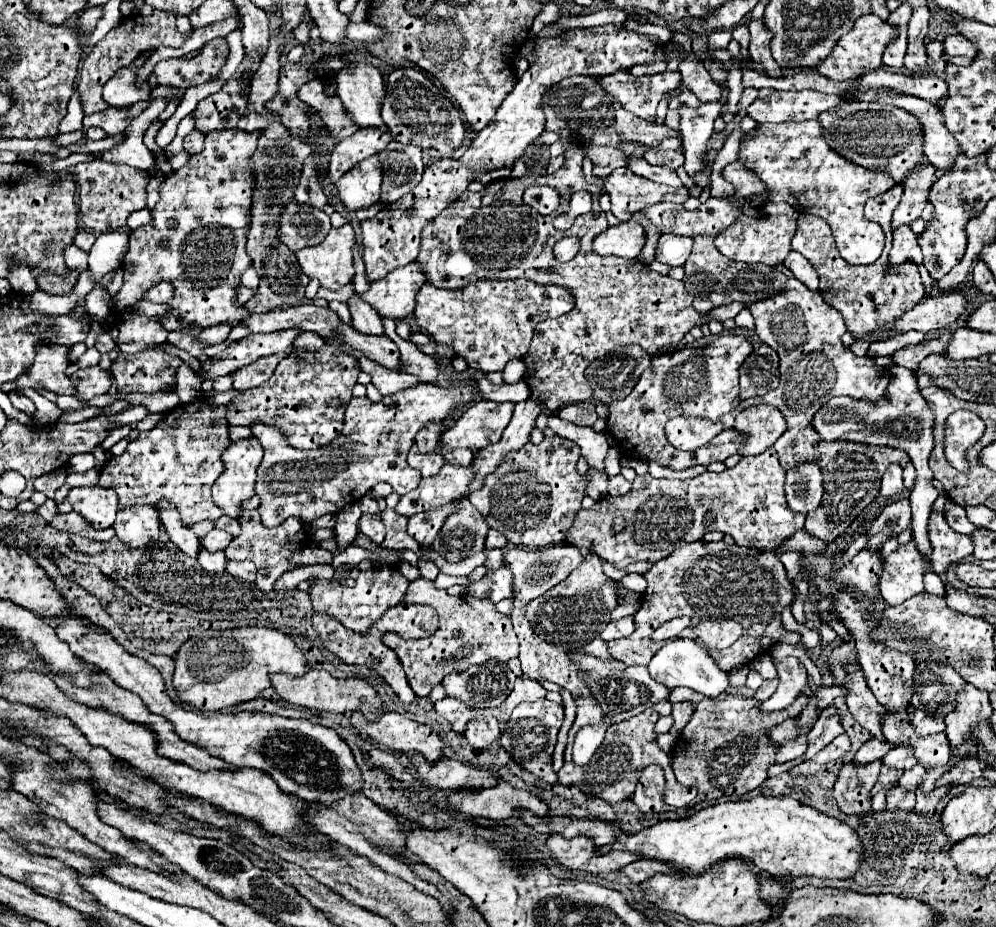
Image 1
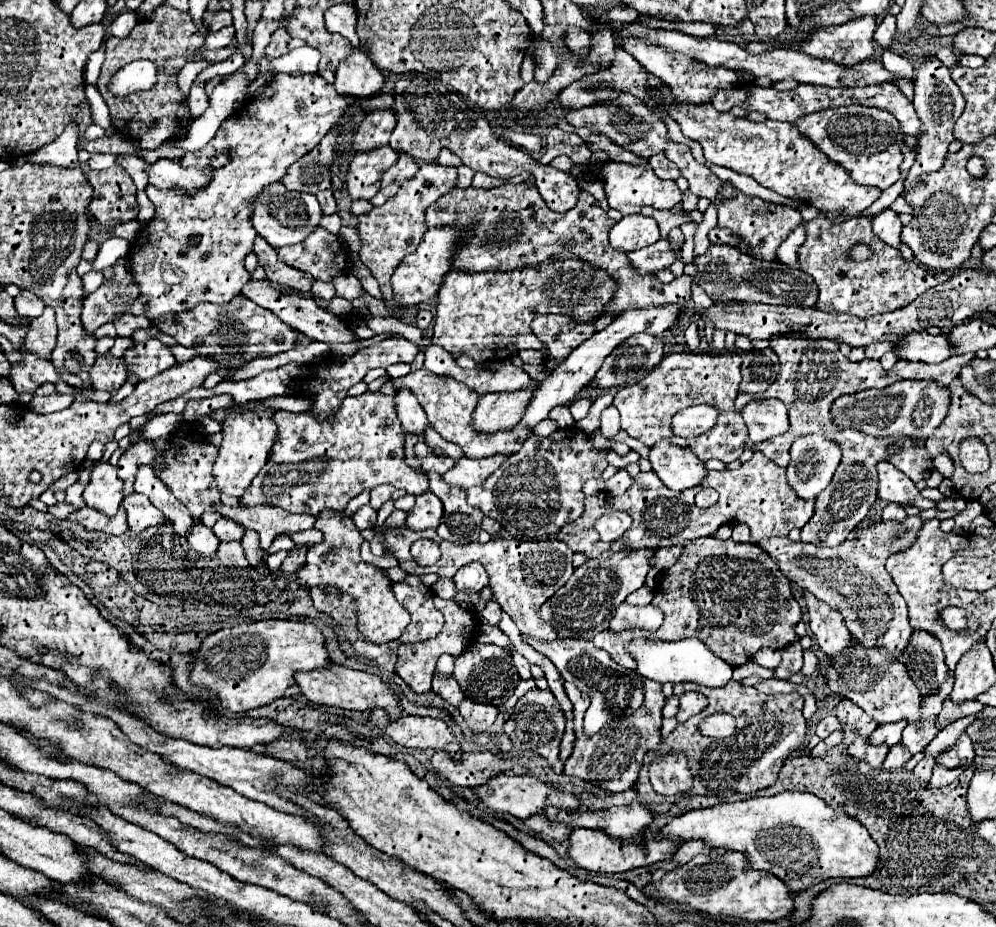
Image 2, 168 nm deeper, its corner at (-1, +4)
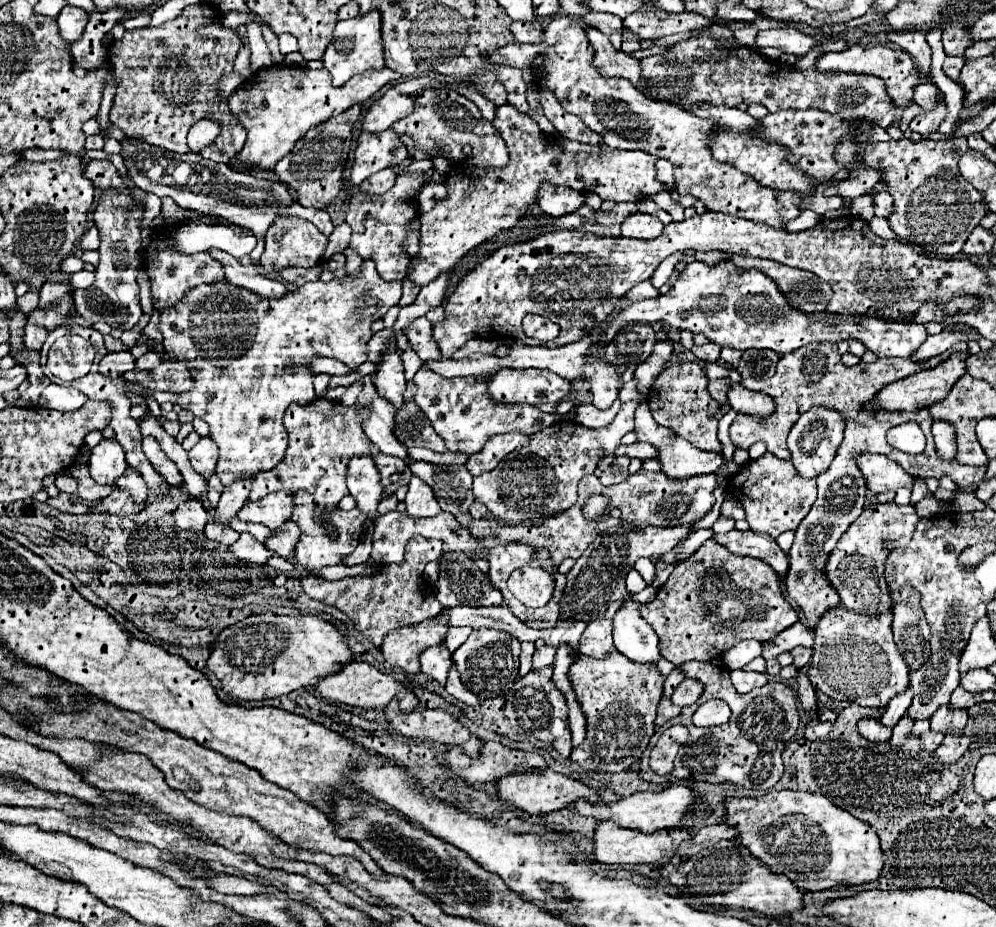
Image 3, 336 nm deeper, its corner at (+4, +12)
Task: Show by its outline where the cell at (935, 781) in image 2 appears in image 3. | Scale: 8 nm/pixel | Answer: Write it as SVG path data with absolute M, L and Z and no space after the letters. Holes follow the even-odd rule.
M950 730L950 732L946 732L944 742L936 748L934 754L936 754L942 762L952 764L954 760L958 760L958 758L968 750L968 744L970 744L970 740L964 736L964 732Z

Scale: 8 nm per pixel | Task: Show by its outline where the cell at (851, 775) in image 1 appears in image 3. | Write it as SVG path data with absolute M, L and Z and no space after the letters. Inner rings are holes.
M862 718L858 722L858 730L870 742L888 742L890 740L890 734L892 734L892 728L890 726L884 726L876 718Z

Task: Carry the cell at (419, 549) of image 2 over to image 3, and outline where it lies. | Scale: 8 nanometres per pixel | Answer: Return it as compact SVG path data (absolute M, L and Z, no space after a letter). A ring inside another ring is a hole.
M414 536L408 540L405 550L404 562L390 566L380 564L368 576L352 576L352 578L342 578L338 582L328 582L316 576L308 576L302 578L300 584L310 598L322 600L348 614L354 620L356 630L360 630L376 646L380 646L382 638L390 630L406 624L420 624L422 620L438 616L442 610L442 606L438 606L438 600L434 598L434 588L424 578L424 566L430 560L440 558L442 542Z

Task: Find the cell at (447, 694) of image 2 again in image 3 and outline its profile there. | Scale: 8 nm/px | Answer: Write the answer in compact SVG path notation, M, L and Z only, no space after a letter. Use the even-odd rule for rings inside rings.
M442 644L430 646L420 654L420 670L442 686L446 684L446 674L450 670L450 662L452 662L452 654Z

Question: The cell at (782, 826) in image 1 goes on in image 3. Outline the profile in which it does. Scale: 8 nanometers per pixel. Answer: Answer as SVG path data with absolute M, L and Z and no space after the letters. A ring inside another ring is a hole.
M792 790L768 792L760 798L728 798L726 806L726 824L734 826L740 832L742 844L754 854L754 858L762 860L778 874L786 874L802 892L830 890L838 884L842 886L858 886L866 882L876 882L882 872L882 848L878 834L866 822L854 818L846 810L834 806L822 794L802 794Z

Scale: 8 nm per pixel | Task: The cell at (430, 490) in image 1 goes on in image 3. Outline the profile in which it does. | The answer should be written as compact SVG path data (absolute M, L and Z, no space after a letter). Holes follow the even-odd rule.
M508 432L508 434L492 436L480 452L470 456L470 460L466 464L466 470L472 476L480 476L484 472L490 472L498 466L498 462L502 458L506 458L516 448L528 446L528 442L530 442L530 436L522 434L522 432Z

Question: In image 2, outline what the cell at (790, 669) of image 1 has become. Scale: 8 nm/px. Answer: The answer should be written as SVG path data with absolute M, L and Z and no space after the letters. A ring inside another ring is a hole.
M771 648L761 650L759 654L755 654L753 662L761 664L761 666L765 666L765 668L777 668L777 666L781 664L781 652L779 652L779 650L771 650Z

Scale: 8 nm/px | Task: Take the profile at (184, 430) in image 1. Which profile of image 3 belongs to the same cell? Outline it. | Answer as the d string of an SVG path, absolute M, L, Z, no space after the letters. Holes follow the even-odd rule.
M200 438L200 442L190 450L190 462L202 478L210 478L214 474L216 460L218 460L218 448L210 438Z

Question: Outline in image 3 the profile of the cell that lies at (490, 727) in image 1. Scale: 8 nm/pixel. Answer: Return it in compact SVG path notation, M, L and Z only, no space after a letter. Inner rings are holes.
M454 664L450 666L450 672L448 672L446 692L448 692L450 696L454 696L456 700L460 700L460 702L468 704L468 706L478 706L478 704L480 704L478 696L474 696L474 694L472 694L472 692L462 684L460 674L458 674L458 670L456 670L456 666L454 666Z

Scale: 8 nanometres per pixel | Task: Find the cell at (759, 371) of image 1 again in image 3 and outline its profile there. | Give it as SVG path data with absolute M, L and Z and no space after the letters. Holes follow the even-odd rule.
M746 350L738 364L738 374L742 378L770 378L776 374L776 364L780 356L772 350Z

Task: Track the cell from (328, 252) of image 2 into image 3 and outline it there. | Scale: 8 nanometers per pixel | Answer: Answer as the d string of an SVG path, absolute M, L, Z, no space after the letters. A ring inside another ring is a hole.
M294 216L278 218L276 222L272 222L272 226L266 232L266 250L260 258L260 266L266 272L280 272L282 268L290 268L290 266L312 268L322 260L322 252L326 244L328 244L328 238L314 224Z

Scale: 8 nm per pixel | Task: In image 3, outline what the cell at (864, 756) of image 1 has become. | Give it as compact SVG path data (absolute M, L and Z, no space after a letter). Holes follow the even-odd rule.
M908 686L904 692L896 694L896 696L888 702L888 706L886 706L886 710L884 710L884 716L880 718L882 724L894 726L894 722L898 722L898 720L902 718L902 714L906 714L906 710L910 708L912 698L914 698L914 692L912 692L910 686Z

